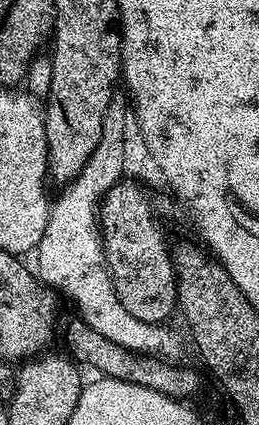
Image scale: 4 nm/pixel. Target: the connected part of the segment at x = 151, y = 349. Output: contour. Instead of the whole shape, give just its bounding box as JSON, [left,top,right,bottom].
[34,92,179,356]

